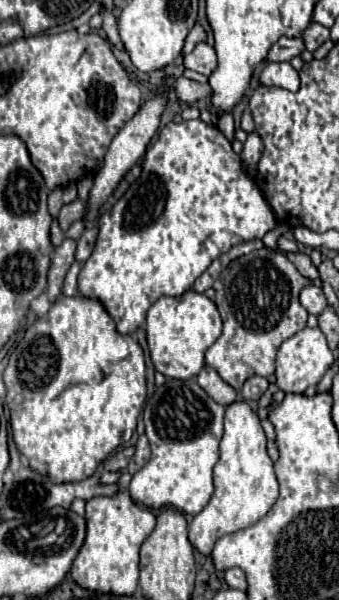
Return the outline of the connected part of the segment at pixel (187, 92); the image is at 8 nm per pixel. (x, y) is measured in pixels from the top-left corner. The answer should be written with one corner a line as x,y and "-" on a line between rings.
179,76
175,80
175,90
179,94
179,98
187,104
193,104
205,96
211,94
211,88
209,84
199,84
199,82
193,82
193,80
187,80
185,76

